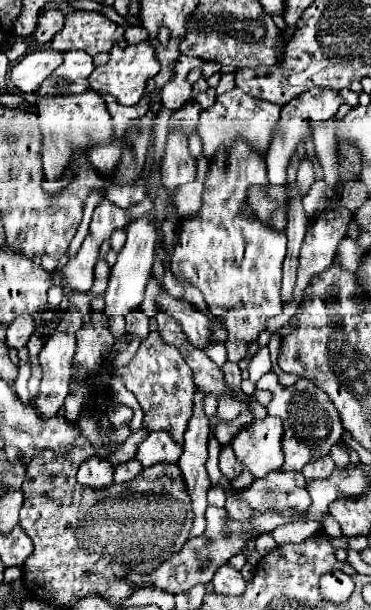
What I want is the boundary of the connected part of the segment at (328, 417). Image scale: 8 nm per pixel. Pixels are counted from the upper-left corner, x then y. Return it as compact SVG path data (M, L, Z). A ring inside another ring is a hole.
M300 379L290 387L276 385L272 389L272 395L274 397L270 405L266 407L268 415L280 417L284 425L284 437L282 437L284 467L282 471L300 471L310 461L318 461L326 457L332 445L336 445L336 441L342 435L342 423L340 423L338 411L334 409L326 393L322 393L322 389L318 389L312 381Z

